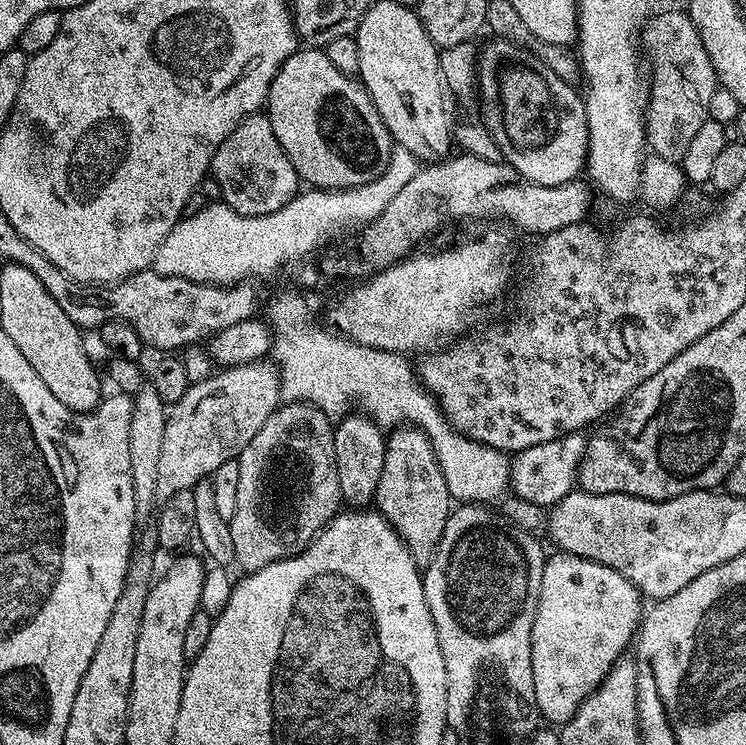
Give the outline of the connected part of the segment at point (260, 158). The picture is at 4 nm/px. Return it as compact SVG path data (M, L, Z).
M267 114L248 116L233 130L230 138L218 146L212 159L210 176L216 179L224 195L221 196L223 203L243 216L274 214L274 210L282 210L282 206L286 206L286 202L290 202L302 188L294 162L290 162L286 150L282 150L282 142L278 142L274 135L274 126L270 126Z

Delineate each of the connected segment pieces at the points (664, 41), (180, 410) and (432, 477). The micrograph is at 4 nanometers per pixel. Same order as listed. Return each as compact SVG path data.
M684 10L653 15L642 29L642 48L647 59L648 56L652 59L646 113L647 147L662 159L683 161L690 141L696 137L702 122L708 120L710 98L718 87L710 54L706 54L706 46L702 46L702 38Z
M271 362L243 364L233 368L220 368L210 376L196 383L189 383L186 394L171 405L166 422L166 435L162 437L162 450L158 457L157 501L174 498L174 494L193 491L200 479L211 477L222 462L230 462L239 457L240 451L262 430L262 422L270 418L282 403L280 395L280 369Z
M415 426L395 429L386 440L382 478L378 478L374 508L404 539L404 545L410 550L417 568L427 568L434 558L453 507L454 501L438 466L438 458L430 446L430 438L426 438L426 434Z

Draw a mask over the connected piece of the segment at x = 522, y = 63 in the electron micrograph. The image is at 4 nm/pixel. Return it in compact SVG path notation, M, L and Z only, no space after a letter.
M492 38L490 40L485 48L481 47L479 49L478 59L475 64L475 79L478 81L480 112L484 115L483 127L492 135L493 142L499 146L503 159L514 170L518 170L518 174L522 178L526 178L530 182L538 182L542 186L558 186L577 179L585 171L588 158L588 123L586 122L581 93L579 91L575 92L575 87L571 83L554 74L554 70L550 70L544 62L540 61L531 47L525 46L523 43L513 43L509 39Z

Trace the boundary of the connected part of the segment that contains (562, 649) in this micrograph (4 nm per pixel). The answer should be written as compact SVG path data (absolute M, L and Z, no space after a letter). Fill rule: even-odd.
M556 550L553 553L545 559L542 570L530 662L537 713L552 723L549 725L563 726L567 720L574 718L580 703L604 681L606 674L610 674L612 667L627 653L624 651L627 648L629 651L630 645L637 639L646 604L643 604L641 592L626 577L618 574L618 570L568 552Z

